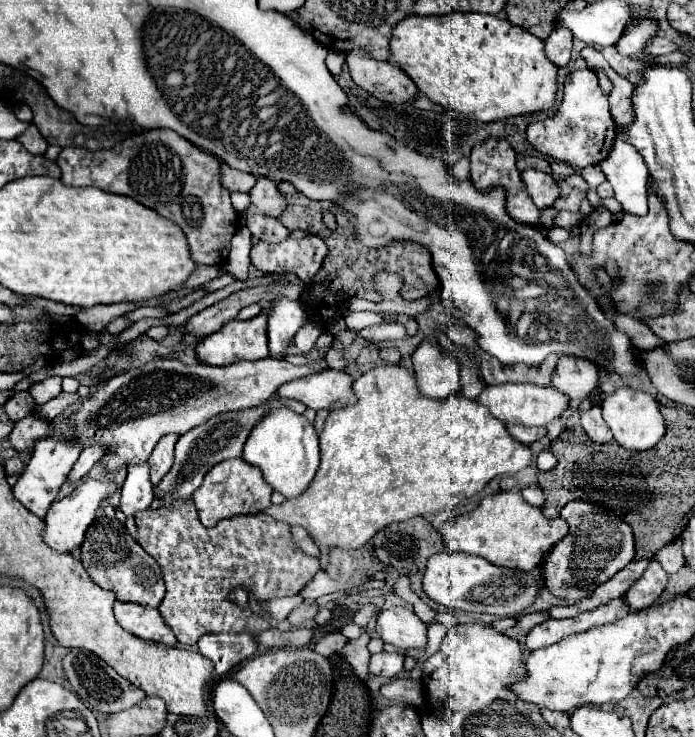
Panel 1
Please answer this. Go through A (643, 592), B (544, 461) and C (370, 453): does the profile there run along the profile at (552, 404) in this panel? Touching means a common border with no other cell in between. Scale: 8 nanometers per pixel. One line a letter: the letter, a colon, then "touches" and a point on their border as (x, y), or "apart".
A: apart
B: apart
C: touches (490, 412)

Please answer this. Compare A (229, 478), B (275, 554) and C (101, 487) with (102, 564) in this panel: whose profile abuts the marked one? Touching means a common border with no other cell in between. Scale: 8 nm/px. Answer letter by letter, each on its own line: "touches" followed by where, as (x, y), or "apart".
A: apart
B: touches (158, 567)
C: touches (86, 530)

